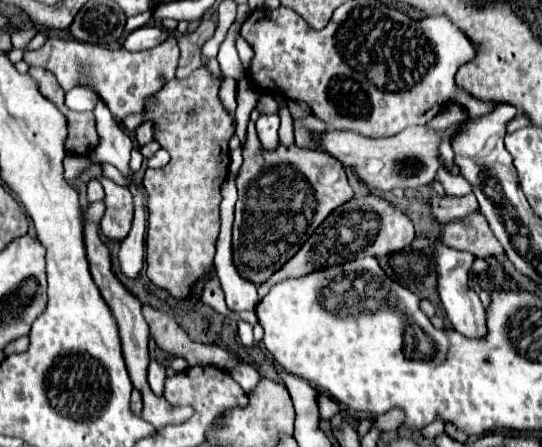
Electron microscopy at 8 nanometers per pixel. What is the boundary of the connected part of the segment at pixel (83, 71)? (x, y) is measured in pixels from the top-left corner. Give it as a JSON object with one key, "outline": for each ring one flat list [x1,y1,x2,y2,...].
{"outline":[[50,36,42,48,24,52,24,62,28,66,40,66,50,70,58,78,58,84,64,88,64,92,72,90,78,84,86,84,94,88,114,118,140,114,146,98,154,96,166,82,174,78,178,58,180,58,180,50,174,36,142,52,128,52,124,48,108,50,96,44,82,44,76,40,56,40]]}

